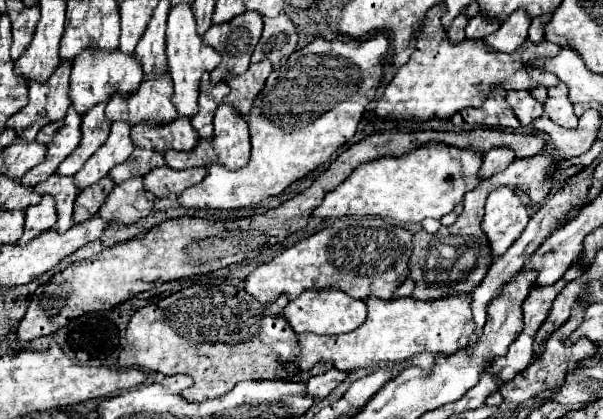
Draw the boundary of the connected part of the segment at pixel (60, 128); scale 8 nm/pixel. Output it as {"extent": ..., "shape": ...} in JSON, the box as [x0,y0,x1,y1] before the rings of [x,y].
{"extent":[22,105,82,185],"shape":[[[72,105],[62,121],[50,121],[48,125],[44,125],[40,129],[36,139],[44,141],[48,145],[48,153],[40,165],[32,167],[22,177],[24,185],[36,185],[36,183],[44,181],[44,177],[52,175],[58,169],[58,165],[78,147],[80,137],[82,137],[80,123],[82,123],[82,117],[80,117],[80,113],[76,113],[76,109]]]}

